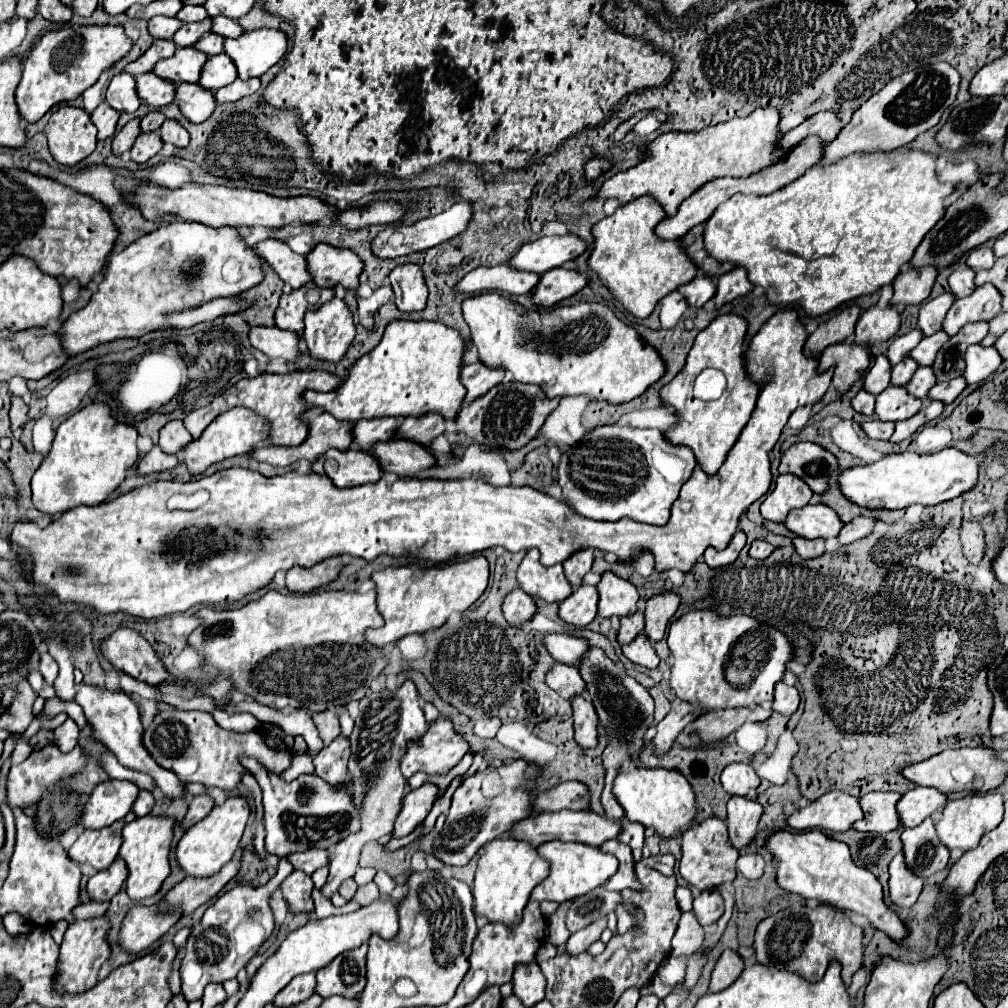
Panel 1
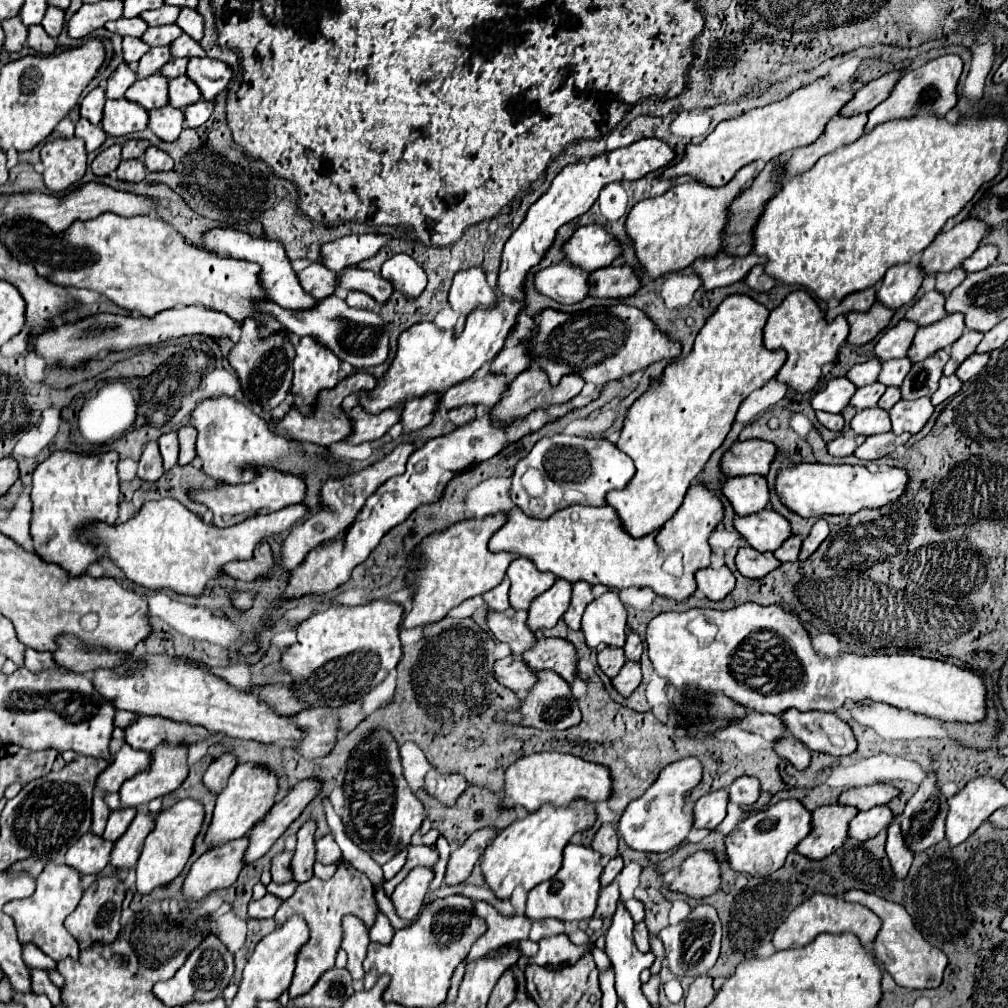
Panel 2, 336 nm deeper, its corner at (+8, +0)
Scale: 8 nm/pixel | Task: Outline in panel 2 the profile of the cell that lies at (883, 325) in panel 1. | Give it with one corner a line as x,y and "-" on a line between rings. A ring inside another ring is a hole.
911,262
911,264
893,266
891,272
885,274
881,288
877,290
877,302
891,310
897,310
915,298
921,280
923,272
919,264

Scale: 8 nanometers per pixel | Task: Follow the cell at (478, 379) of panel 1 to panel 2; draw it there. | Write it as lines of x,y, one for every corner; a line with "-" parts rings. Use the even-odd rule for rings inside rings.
513,346
513,348
503,348
495,360
491,362
489,366
489,372
491,374
503,374
507,376
509,380
513,380
519,372
527,370
529,368
529,356
525,352
523,346

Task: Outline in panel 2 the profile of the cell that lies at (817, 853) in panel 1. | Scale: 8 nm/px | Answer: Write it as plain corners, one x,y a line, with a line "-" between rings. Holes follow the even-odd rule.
849,890
843,894
843,898
847,902
861,902
863,906
873,910
881,918
883,926
873,942
873,956
885,966
885,970
893,976
893,980
899,986
903,986
903,988
937,988
941,984
943,970
947,966
947,956
941,950
933,948
917,932
911,916
907,914
907,910
901,904
893,904
875,894
867,894
867,892
859,892
859,890

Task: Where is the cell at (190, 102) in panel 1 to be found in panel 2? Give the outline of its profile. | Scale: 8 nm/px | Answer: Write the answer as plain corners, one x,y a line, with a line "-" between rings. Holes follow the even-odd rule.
171,104
163,108
155,108
155,112
149,112
149,128
167,142
173,142
179,138
183,130
183,110
173,108

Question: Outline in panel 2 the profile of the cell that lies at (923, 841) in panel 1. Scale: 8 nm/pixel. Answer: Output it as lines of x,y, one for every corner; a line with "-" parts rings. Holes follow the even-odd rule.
929,774
899,816
905,844
913,854
931,848
945,838
947,800
939,794
935,782
935,774

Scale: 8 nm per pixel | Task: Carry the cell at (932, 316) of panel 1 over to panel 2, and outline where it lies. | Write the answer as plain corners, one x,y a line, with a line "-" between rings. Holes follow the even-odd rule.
901,320
897,326
889,328
875,346
877,358
881,362
887,362
891,358
905,358
917,330
919,328
915,328
915,324
907,324
907,320

